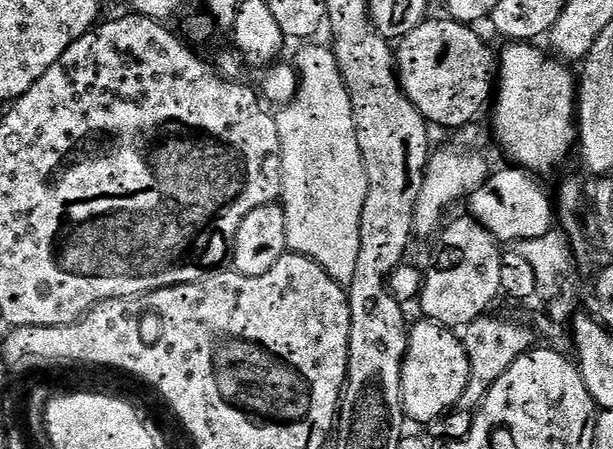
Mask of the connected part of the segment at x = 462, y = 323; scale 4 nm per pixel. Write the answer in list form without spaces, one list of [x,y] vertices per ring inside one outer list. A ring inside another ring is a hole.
[[[464,216],[449,219],[443,225],[436,253],[432,256],[432,269],[423,273],[424,285],[420,287],[418,297],[420,312],[424,315],[421,317],[425,321],[453,330],[463,330],[470,322],[485,315],[496,296],[501,295],[498,282],[501,245],[475,220]]]

